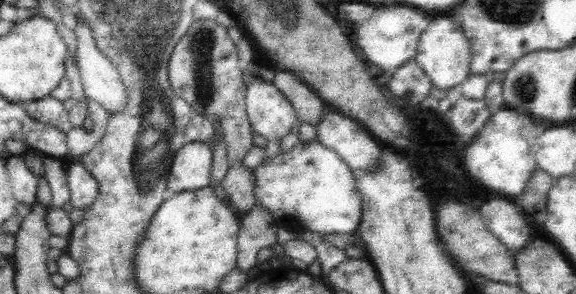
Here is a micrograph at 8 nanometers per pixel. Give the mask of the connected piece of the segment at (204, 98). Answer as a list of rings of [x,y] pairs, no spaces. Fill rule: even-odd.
[[[194,20],[171,52],[167,78],[175,95],[189,103],[192,112],[198,112],[210,119],[220,118],[228,158],[227,172],[221,182],[226,192],[225,198],[238,214],[246,215],[251,212],[257,204],[255,185],[252,170],[244,165],[243,158],[254,146],[253,133],[246,113],[246,89],[243,86],[243,74],[239,67],[235,42],[216,20]]]

